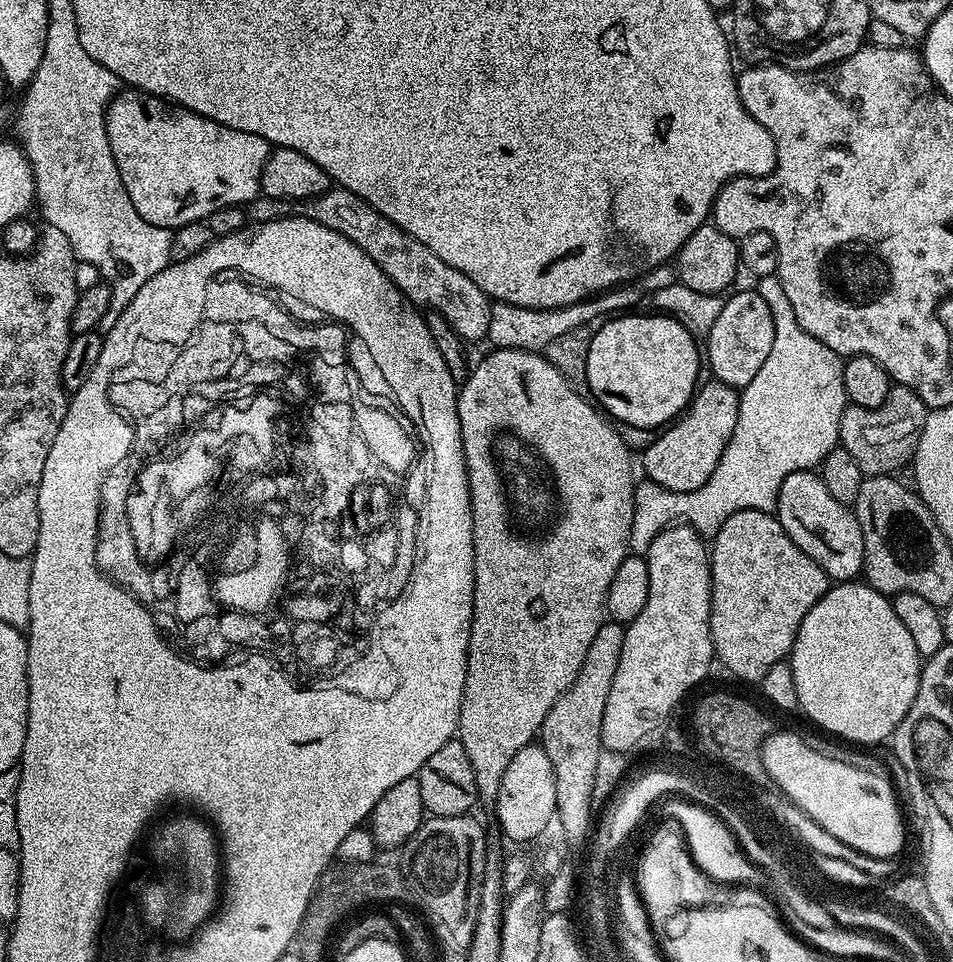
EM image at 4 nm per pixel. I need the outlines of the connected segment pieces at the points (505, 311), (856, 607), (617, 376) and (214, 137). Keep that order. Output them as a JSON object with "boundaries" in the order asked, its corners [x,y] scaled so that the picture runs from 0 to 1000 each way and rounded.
{"boundaries":[[[[706,273],[692,274],[684,279],[666,292],[646,296],[637,304],[629,305],[624,309],[598,318],[588,320],[552,320],[539,318],[537,315],[522,313],[516,320],[514,339],[512,340],[511,352],[520,362],[552,363],[554,365],[570,365],[570,363],[587,348],[602,343],[603,339],[612,335],[626,333],[647,324],[655,324],[664,320],[672,310],[679,306],[689,304],[702,297],[712,294],[712,287]]],[[[881,605],[870,610],[868,617],[855,628],[850,634],[850,638],[846,638],[846,642],[842,642],[842,651],[837,655],[829,679],[829,689],[833,701],[833,713],[837,717],[837,736],[841,741],[844,739],[858,756],[866,757],[867,760],[874,761],[877,765],[899,769],[902,773],[919,773],[922,769],[931,770],[955,738],[955,734],[963,721],[967,683],[963,680],[963,676],[959,676],[959,666],[955,664],[951,651],[946,651],[942,638],[938,638],[938,630],[933,621],[929,620],[927,615],[919,614],[910,605]]],[[[651,326],[639,332],[632,339],[632,343],[623,347],[615,372],[615,393],[617,394],[615,403],[616,406],[619,405],[625,411],[624,419],[643,438],[652,437],[663,445],[689,444],[688,446],[692,446],[708,438],[722,423],[732,402],[732,396],[736,394],[733,391],[735,378],[737,383],[737,366],[736,363],[735,366],[730,363],[731,354],[728,350],[705,330],[696,326],[661,327],[665,326]]],[[[127,94],[109,117],[115,156],[122,165],[128,193],[141,210],[141,218],[167,237],[184,239],[205,229],[217,230],[225,218],[258,214],[274,203],[273,186],[281,167],[283,151],[279,143],[241,131],[233,131],[197,112],[146,94]]]]}

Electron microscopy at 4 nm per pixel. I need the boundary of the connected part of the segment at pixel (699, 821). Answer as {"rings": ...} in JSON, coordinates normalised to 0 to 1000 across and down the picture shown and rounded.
{"rings":[[[708,833],[705,836],[708,842],[708,848],[716,857],[716,867],[720,871],[722,884],[728,894],[729,899],[733,901],[736,907],[746,916],[760,917],[766,919],[765,921],[775,922],[796,922],[799,920],[797,915],[802,913],[801,907],[796,900],[790,895],[786,894],[783,887],[780,886],[779,880],[773,874],[769,865],[763,860],[760,853],[758,853],[753,847],[747,844],[746,841],[733,837],[727,833]]]}

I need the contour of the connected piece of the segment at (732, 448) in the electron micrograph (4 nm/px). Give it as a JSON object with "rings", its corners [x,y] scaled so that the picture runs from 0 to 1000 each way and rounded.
{"rings":[[[817,286],[796,288],[795,302],[804,313],[804,318],[808,318],[808,326],[812,326],[812,357],[808,359],[804,376],[800,376],[800,385],[791,389],[791,397],[784,399],[776,407],[774,443],[770,443],[770,451],[749,493],[745,493],[745,497],[732,509],[699,509],[681,498],[677,498],[676,503],[667,503],[665,543],[661,547],[659,560],[660,571],[664,575],[679,575],[689,555],[710,543],[724,546],[740,559],[747,559],[760,546],[762,538],[766,538],[766,534],[774,534],[779,530],[813,533],[821,501],[825,501],[825,497],[834,491],[855,488],[865,479],[867,472],[871,472],[871,468],[878,465],[881,456],[881,436],[890,420],[888,405],[884,401],[886,374],[878,366],[871,364],[871,360],[858,356],[854,347],[842,343],[837,331],[833,331],[833,318],[829,318],[829,310],[825,310],[825,301],[821,301]]]}

